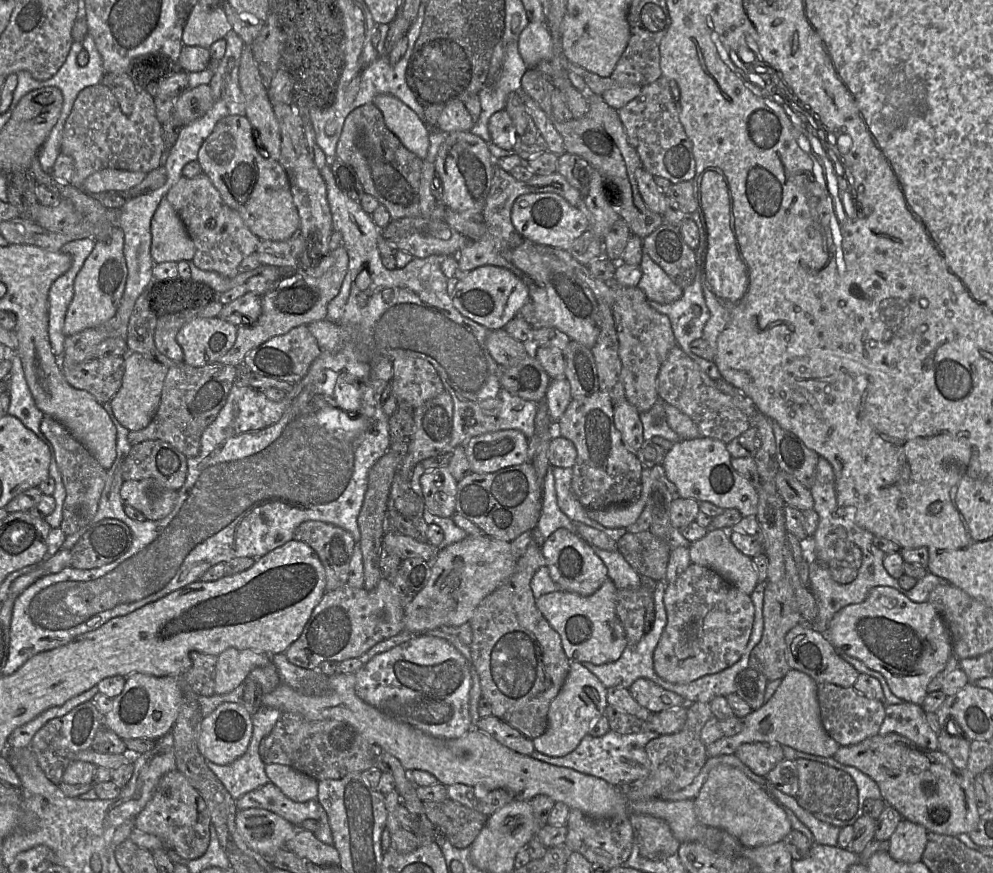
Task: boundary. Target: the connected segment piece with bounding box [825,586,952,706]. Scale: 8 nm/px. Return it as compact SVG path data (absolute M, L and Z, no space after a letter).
M887 586L872 588L863 602L838 611L825 638L838 653L856 658L879 672L896 697L920 706L928 694L928 684L952 656L950 633L936 609L928 601L913 602Z

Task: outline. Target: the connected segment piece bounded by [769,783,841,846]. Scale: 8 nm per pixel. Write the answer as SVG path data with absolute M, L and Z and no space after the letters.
M769 783L769 790L783 805L788 807L797 818L811 831L815 843L821 845L837 846L840 827L818 820L811 812L802 808L796 797L789 796Z

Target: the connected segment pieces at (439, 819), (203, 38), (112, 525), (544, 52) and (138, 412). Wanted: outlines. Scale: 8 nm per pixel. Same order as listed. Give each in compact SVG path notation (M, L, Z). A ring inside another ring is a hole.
M450 798L440 802L423 801L423 807L444 838L459 849L473 844L488 819L487 815Z
M196 3L184 25L182 42L186 46L209 48L232 30L221 5L207 8Z
M106 518L92 525L71 549L71 567L90 570L107 565L128 551L132 532L121 520Z
M529 22L518 41L519 53L529 68L554 58L554 39L545 22Z
M130 352L125 357L125 369L121 388L109 403L116 419L129 431L142 430L152 421L160 403L161 392L168 369L165 365L146 359L139 353Z

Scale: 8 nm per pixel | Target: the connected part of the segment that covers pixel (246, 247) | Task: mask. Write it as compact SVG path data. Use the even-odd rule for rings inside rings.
M203 172L193 178L181 176L168 190L165 197L176 211L195 245L192 262L201 270L214 271L224 277L232 278L239 273L241 261L256 251L260 239L243 222L239 213L230 208L221 198L218 190Z

